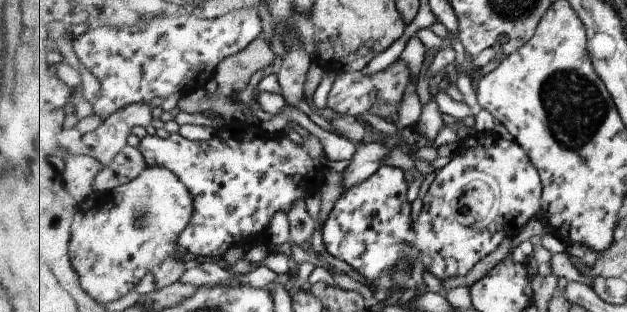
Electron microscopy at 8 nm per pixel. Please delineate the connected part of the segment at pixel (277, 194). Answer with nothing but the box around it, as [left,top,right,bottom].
[140,131,325,256]

